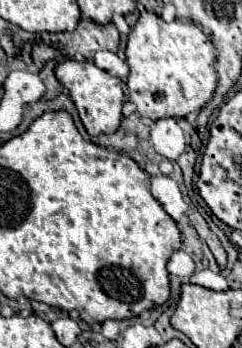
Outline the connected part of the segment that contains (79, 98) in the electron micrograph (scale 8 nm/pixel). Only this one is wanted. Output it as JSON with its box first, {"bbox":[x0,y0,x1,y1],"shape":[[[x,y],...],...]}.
{"bbox":[55,59,123,135],"shape":[[[65,59],[57,63],[55,67],[57,81],[69,91],[71,101],[75,103],[79,117],[87,129],[89,135],[101,135],[101,133],[113,133],[121,123],[121,107],[123,107],[123,83],[117,77],[111,77],[107,71],[99,69],[91,61],[75,61]]]}

